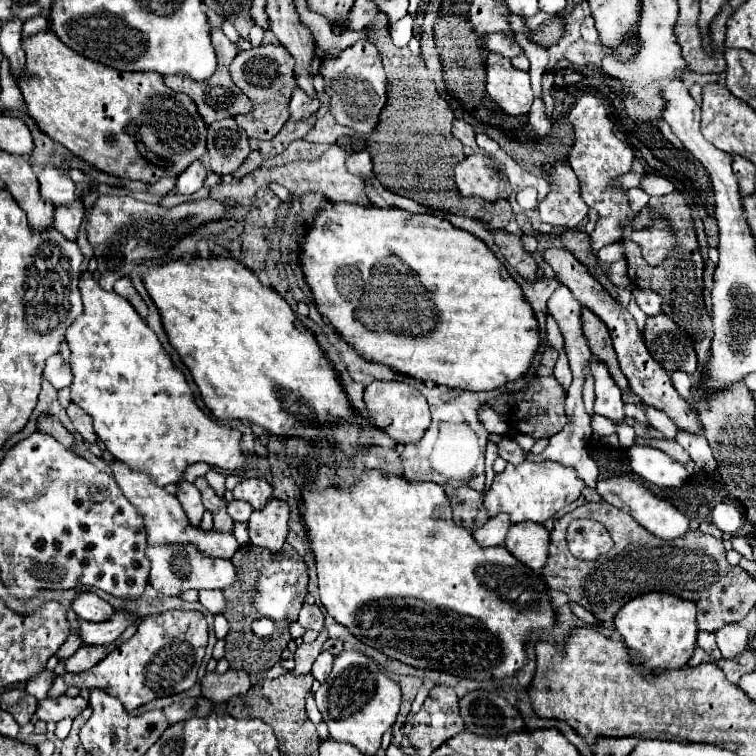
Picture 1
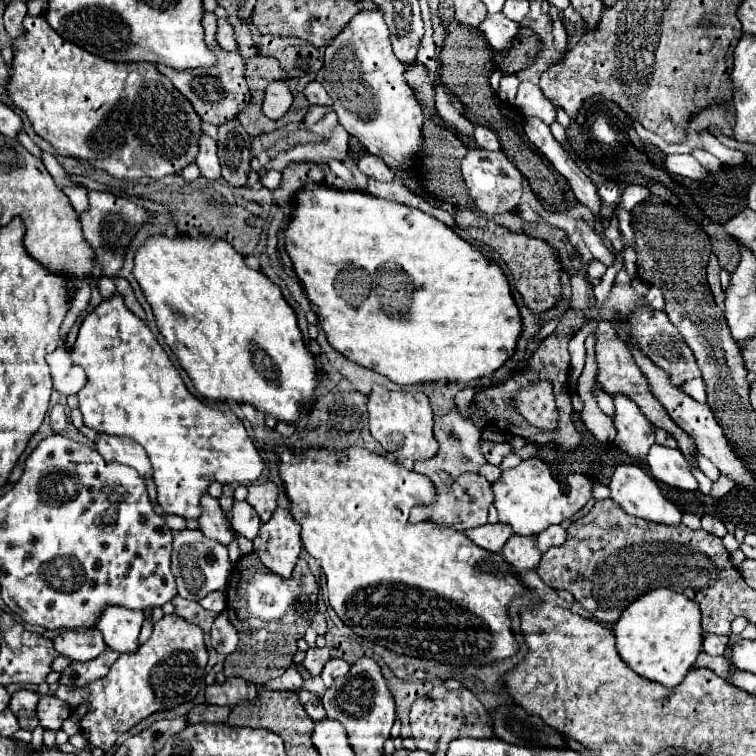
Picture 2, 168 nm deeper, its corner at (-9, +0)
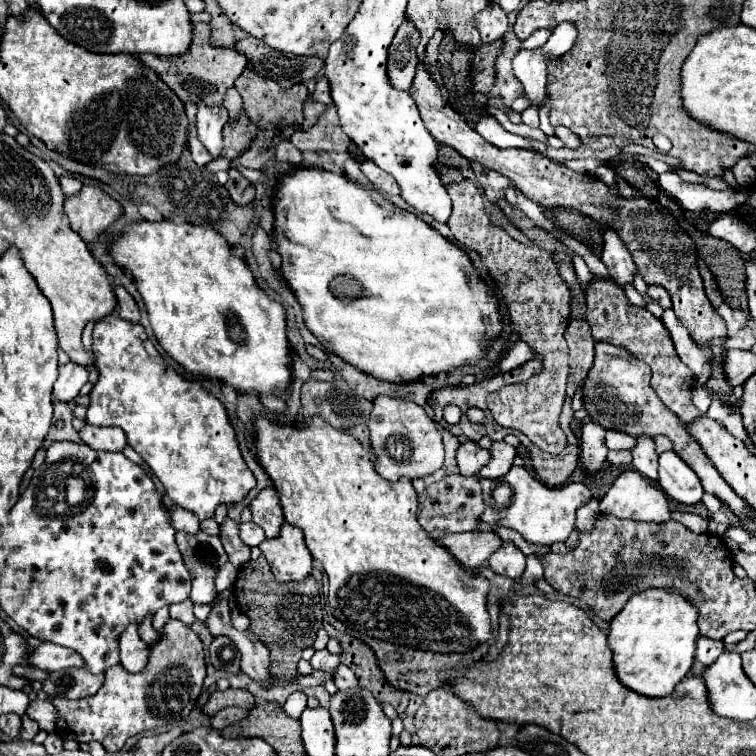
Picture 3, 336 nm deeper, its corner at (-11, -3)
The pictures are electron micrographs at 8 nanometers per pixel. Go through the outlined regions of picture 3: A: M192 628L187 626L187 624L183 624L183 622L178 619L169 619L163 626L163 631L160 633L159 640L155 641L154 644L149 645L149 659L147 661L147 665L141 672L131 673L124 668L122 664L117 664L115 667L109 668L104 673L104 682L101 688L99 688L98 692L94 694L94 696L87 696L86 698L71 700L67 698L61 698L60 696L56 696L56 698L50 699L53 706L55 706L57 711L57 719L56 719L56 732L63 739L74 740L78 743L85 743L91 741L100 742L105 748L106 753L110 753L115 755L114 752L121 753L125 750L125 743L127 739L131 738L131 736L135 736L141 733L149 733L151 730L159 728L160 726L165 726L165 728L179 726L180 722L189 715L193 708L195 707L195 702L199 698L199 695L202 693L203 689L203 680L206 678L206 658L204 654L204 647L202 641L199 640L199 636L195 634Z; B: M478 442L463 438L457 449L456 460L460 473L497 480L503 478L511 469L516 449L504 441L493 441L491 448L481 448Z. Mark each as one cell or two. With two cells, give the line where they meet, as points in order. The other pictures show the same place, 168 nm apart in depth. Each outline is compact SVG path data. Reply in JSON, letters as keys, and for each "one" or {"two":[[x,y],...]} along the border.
{"A":"one","B":{"two":[[489,448],[489,459],[478,473]]}}

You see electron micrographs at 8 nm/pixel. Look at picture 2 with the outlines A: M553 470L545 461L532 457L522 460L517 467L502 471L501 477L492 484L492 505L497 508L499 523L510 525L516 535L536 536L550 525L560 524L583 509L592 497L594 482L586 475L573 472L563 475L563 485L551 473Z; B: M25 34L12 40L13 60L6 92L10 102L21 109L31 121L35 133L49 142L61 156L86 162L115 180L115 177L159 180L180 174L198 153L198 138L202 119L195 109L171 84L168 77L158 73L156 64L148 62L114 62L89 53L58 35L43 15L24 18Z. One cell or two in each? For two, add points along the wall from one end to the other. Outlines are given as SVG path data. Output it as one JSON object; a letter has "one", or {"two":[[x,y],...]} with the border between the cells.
{"A":"one","B":"one"}

